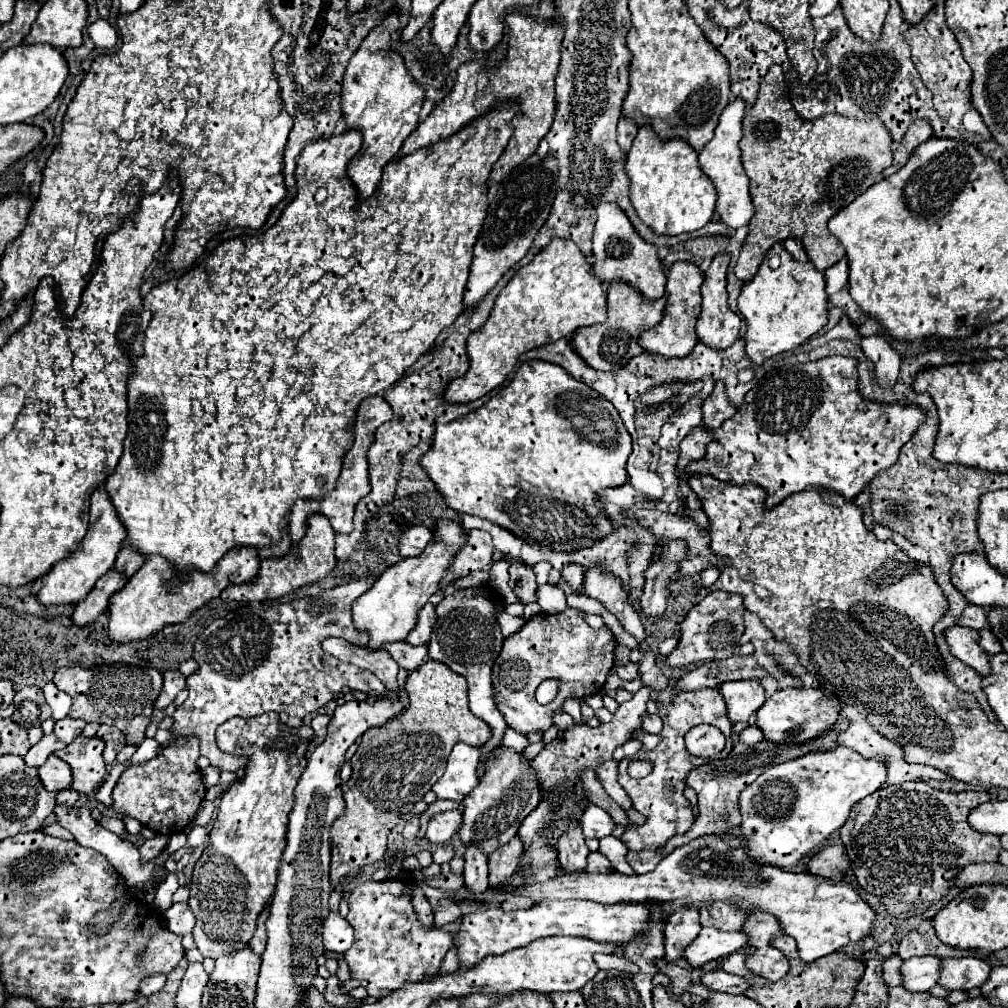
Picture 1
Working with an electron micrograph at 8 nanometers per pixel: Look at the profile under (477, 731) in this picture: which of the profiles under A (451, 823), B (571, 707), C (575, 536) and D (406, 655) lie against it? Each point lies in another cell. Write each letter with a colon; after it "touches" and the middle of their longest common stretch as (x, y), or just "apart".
A: apart
B: apart
C: apart
D: touches (419, 666)

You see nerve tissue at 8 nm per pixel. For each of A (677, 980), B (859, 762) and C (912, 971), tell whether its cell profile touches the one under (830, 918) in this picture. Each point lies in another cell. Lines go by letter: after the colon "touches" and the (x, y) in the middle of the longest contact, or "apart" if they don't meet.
A: apart
B: touches (755, 861)
C: apart

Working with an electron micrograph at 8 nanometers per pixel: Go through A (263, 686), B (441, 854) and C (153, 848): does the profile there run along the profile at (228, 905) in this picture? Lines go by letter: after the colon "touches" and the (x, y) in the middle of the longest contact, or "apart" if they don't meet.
A: touches (249, 718)
B: apart
C: apart

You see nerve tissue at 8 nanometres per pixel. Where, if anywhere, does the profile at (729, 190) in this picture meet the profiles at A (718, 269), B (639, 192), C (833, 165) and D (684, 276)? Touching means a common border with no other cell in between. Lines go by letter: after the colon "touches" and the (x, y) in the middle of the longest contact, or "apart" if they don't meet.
A: apart
B: touches (708, 180)
C: touches (744, 169)
D: apart

